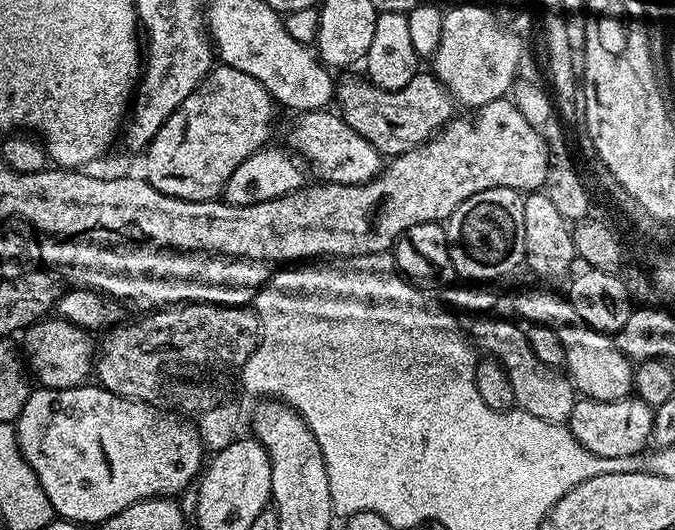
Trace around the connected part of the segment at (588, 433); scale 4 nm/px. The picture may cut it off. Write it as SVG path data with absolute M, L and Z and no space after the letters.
M639 398L623 400L590 400L577 399L574 410L570 410L567 426L593 454L602 454L602 458L626 458L645 451L652 439L653 409Z

